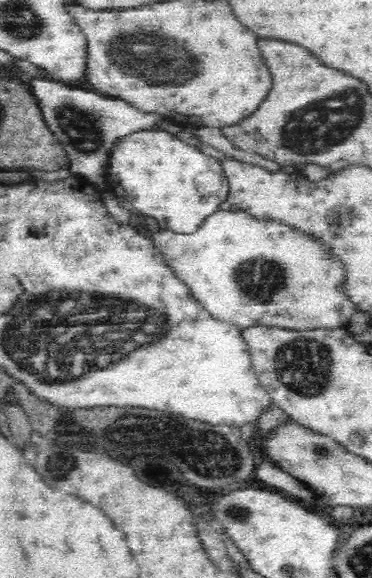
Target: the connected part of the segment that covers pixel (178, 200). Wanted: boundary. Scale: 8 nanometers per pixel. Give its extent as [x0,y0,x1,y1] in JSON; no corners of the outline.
[105,130,229,234]

